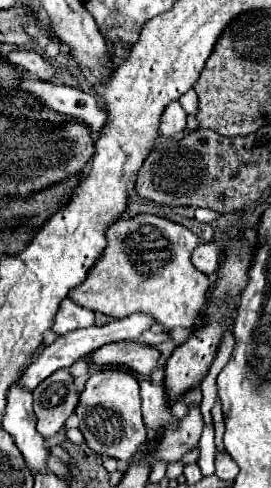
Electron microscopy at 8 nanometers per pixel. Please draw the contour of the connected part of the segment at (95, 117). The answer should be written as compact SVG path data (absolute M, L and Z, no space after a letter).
M23 80L23 88L31 94L35 94L45 106L67 114L83 124L87 124L93 132L93 136L99 136L99 132L107 124L107 110L103 110L95 98L83 90L69 88L69 86L55 86L51 82L43 80Z

